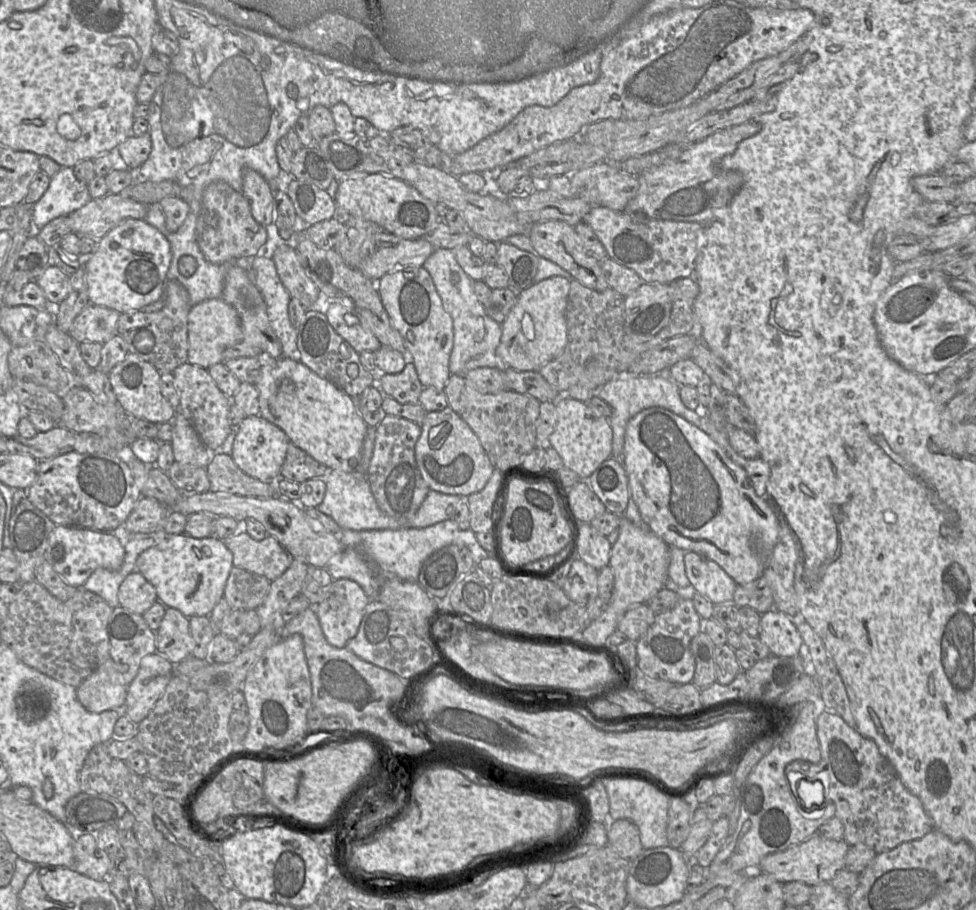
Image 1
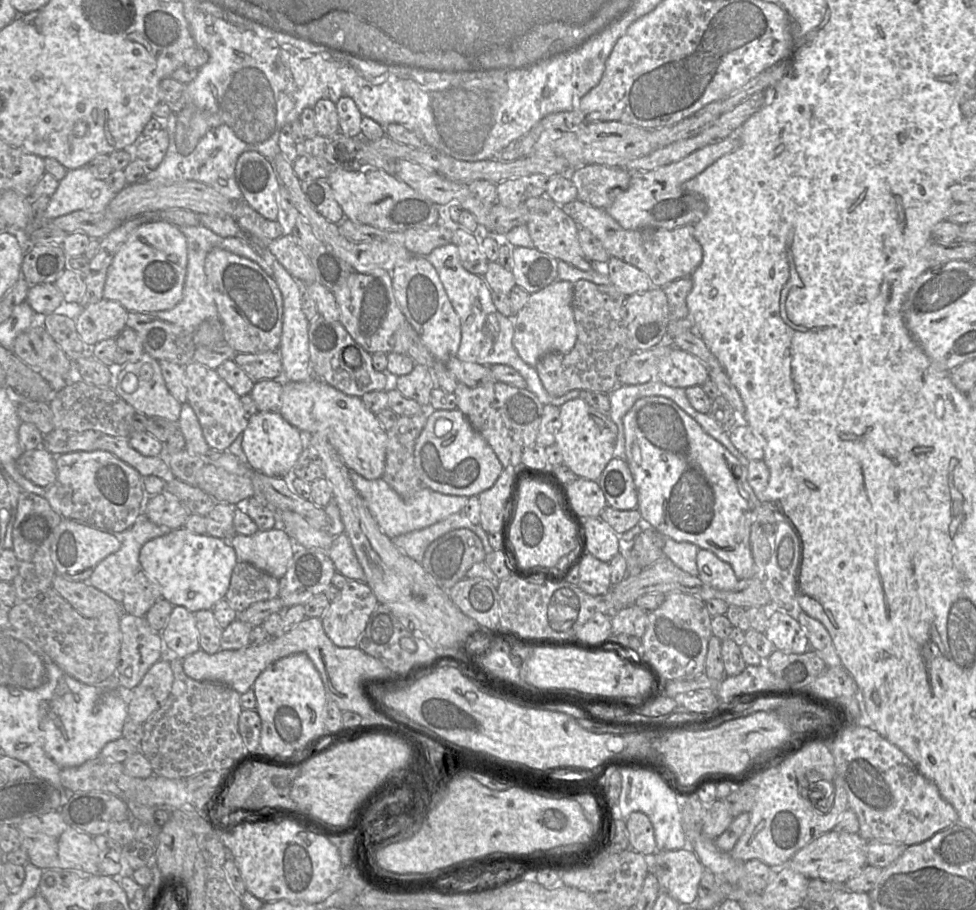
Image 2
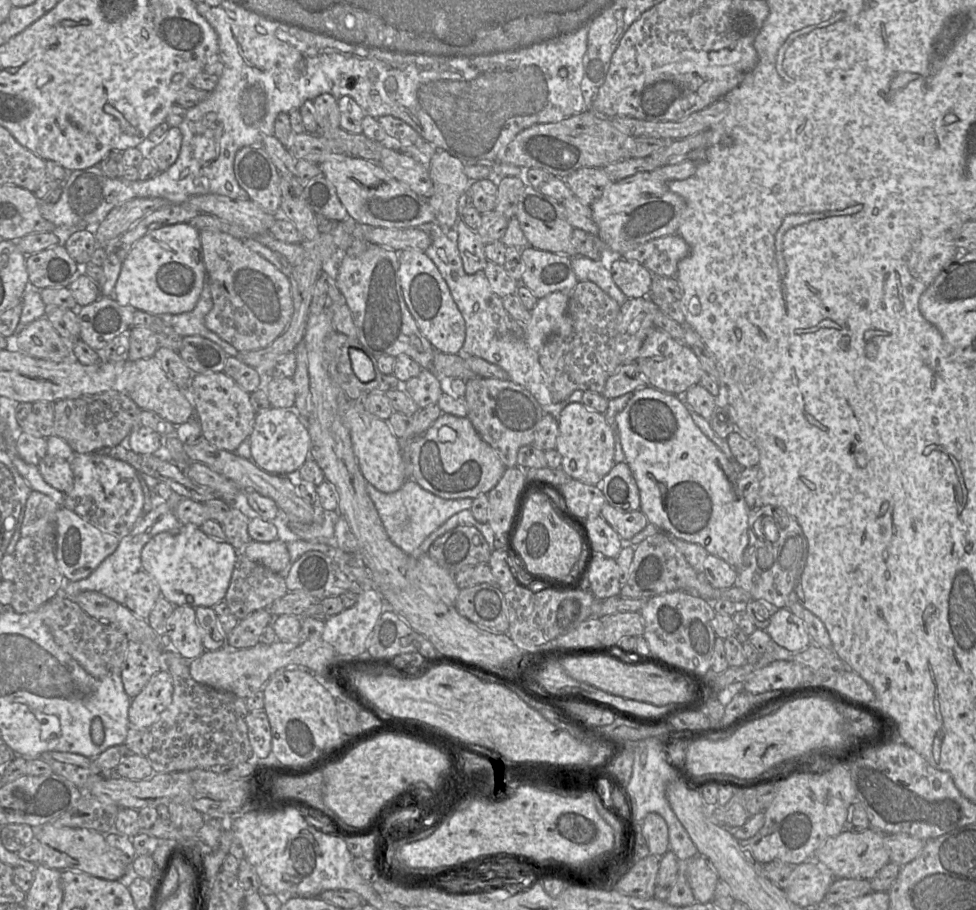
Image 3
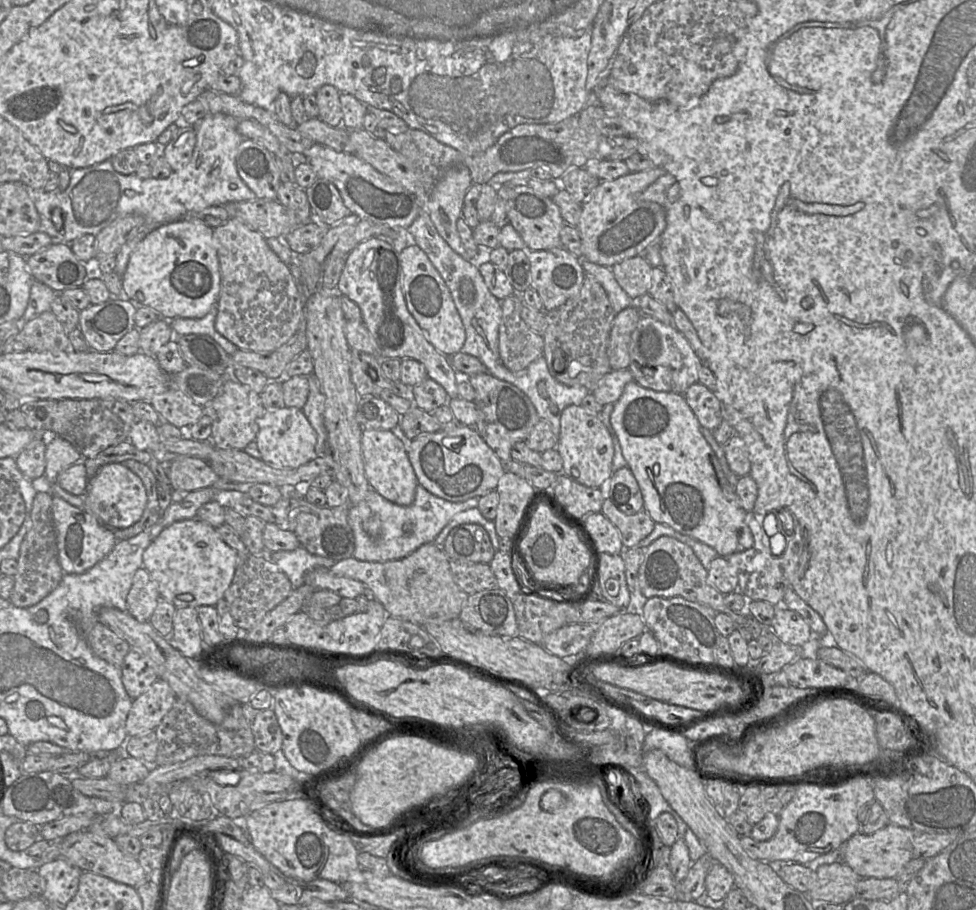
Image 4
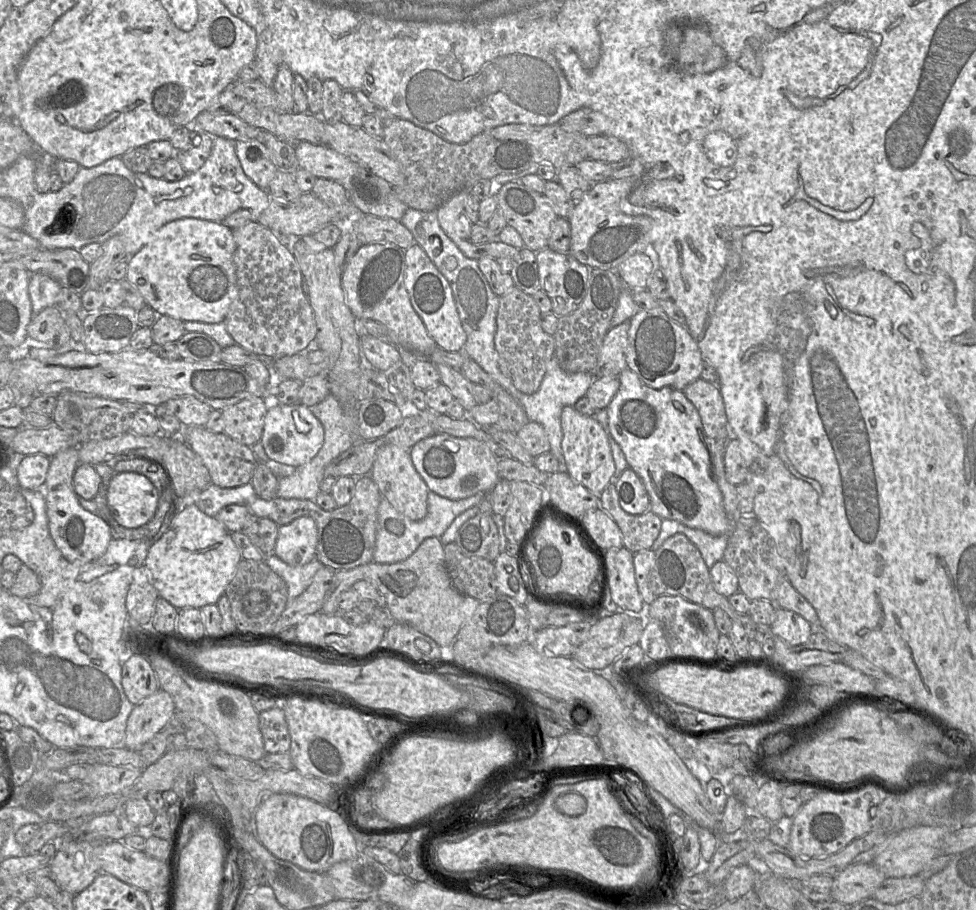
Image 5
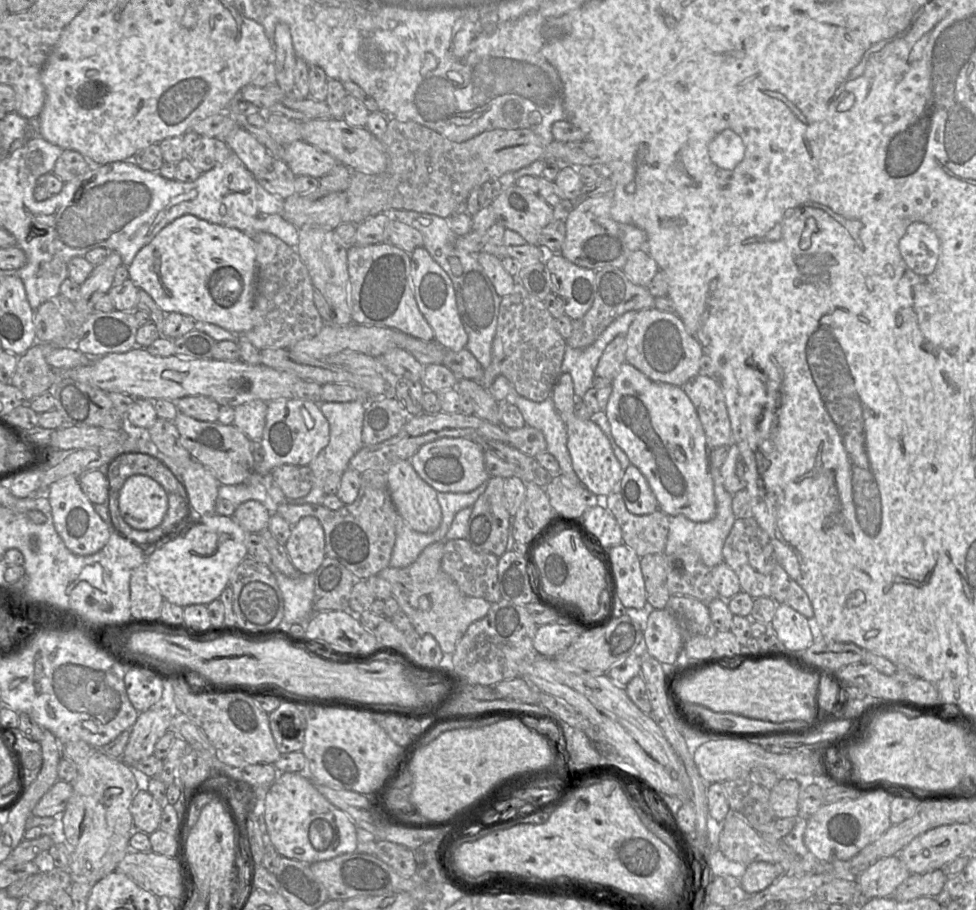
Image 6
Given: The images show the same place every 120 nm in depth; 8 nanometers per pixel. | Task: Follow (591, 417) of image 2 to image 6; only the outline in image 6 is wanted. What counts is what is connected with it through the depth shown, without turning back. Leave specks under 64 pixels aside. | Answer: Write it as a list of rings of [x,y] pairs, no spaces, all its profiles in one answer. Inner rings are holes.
[[[569,373],[559,375],[553,387],[551,397],[567,429],[567,448],[572,466],[581,484],[597,496],[608,496],[620,492],[620,483],[624,472],[615,456],[610,442],[601,428],[591,419],[581,419],[574,413],[575,393]]]

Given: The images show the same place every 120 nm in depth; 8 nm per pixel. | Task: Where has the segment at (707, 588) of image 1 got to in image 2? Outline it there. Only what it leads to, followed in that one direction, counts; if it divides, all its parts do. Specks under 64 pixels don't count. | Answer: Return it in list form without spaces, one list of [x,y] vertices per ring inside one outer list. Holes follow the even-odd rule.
[[[700,548],[696,562],[699,571],[698,577],[715,589],[732,590],[739,581],[731,565],[709,550]]]

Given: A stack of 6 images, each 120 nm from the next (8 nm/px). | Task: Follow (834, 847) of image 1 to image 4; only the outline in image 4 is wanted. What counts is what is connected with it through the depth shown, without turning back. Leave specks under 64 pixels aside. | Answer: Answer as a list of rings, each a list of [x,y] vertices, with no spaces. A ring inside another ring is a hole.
[[[890,823],[873,834],[858,832],[840,848],[839,859],[852,868],[860,878],[894,879],[912,859],[914,835],[914,831]]]

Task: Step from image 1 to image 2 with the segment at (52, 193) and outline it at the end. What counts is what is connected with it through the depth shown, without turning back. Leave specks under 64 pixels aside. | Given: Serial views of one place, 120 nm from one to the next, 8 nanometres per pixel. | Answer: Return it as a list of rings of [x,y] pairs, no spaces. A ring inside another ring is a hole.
[[[86,167],[68,170],[66,176],[59,181],[55,193],[50,197],[43,216],[46,220],[53,220],[75,211],[104,212],[116,194],[107,186],[105,181],[96,179]]]

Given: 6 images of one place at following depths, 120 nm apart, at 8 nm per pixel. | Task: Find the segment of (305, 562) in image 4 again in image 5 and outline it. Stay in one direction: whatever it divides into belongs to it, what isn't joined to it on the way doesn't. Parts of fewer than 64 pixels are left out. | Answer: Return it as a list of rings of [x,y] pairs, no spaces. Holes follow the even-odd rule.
[[[275,554],[264,558],[265,563],[277,573],[287,585],[287,602],[293,601],[311,584],[315,573],[323,566],[317,559],[302,565],[290,566]]]

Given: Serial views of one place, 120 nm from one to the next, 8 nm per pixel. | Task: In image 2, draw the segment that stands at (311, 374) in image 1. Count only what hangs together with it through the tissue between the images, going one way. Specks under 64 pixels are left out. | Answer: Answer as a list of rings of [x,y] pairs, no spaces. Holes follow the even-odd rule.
[[[315,377],[301,382],[283,381],[279,413],[303,435],[324,434],[351,471],[369,480],[382,478],[386,461],[387,430],[376,414],[365,407],[361,398],[344,394]]]

